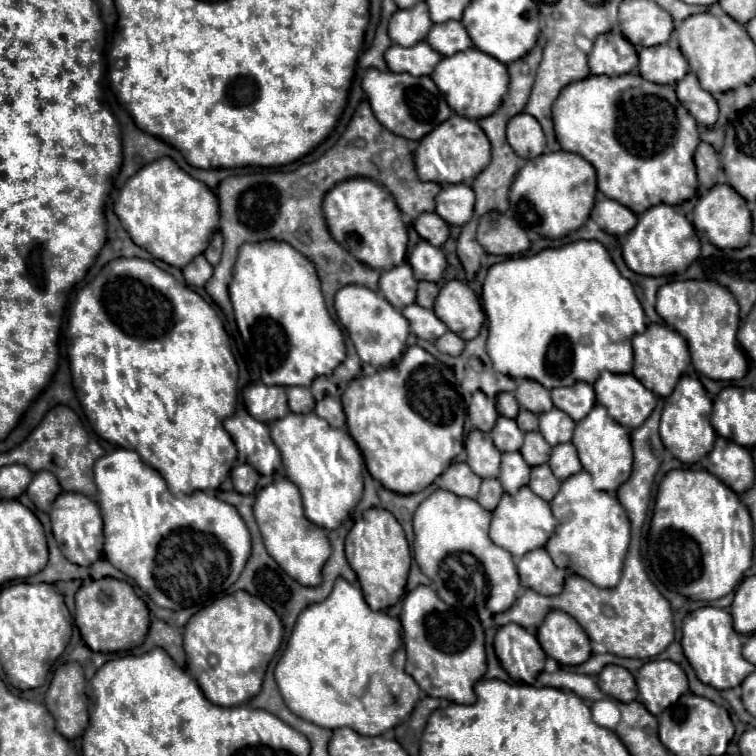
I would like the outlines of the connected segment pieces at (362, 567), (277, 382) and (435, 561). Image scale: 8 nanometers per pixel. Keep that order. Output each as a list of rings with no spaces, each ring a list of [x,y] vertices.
[[[370,508],[362,514],[346,536],[346,558],[350,568],[356,572],[358,584],[372,610],[386,610],[400,600],[412,558],[404,530],[388,510]]]
[[[254,242],[244,244],[236,258],[232,282],[228,284],[234,318],[248,354],[260,364],[262,382],[268,386],[310,386],[314,378],[328,376],[346,360],[346,344],[340,326],[332,320],[322,290],[316,266],[288,242]]]
[[[434,490],[414,512],[414,560],[420,566],[422,574],[426,574],[432,580],[432,586],[436,594],[440,594],[440,600],[448,602],[448,606],[466,610],[486,608],[492,614],[498,614],[514,604],[520,590],[518,572],[512,554],[496,546],[488,538],[488,526],[490,526],[488,510],[484,510],[472,498],[460,498],[448,490]]]

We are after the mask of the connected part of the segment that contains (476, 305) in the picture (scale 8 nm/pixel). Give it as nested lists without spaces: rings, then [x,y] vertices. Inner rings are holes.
[[[450,280],[440,288],[440,294],[434,304],[434,314],[464,340],[478,336],[478,330],[484,322],[484,312],[472,288],[460,280]]]

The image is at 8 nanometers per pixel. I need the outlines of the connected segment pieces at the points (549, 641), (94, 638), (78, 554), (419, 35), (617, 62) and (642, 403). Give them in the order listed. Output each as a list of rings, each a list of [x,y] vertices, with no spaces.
[[[550,610],[546,614],[536,638],[542,650],[562,666],[578,666],[592,656],[590,638],[582,626],[562,610]]]
[[[106,577],[99,580],[86,579],[76,592],[76,626],[82,640],[94,652],[124,652],[140,646],[150,626],[148,606],[136,596],[128,582]]]
[[[62,492],[60,498],[56,498],[56,502],[52,504],[50,520],[52,520],[54,538],[56,538],[62,554],[70,562],[74,562],[78,566],[90,566],[92,562],[96,562],[102,556],[102,544],[104,544],[102,516],[100,516],[98,504],[92,502],[88,496],[78,494],[78,492]]]
[[[418,2],[412,8],[394,12],[388,24],[388,34],[394,44],[412,46],[426,38],[430,26],[432,26],[432,20],[428,14],[428,6],[426,2]]]
[[[612,32],[602,34],[596,38],[592,52],[588,54],[590,74],[604,74],[604,76],[620,76],[636,70],[638,58],[634,46],[622,36]]]
[[[604,372],[594,384],[596,400],[606,406],[608,414],[624,428],[638,428],[652,414],[656,396],[646,390],[632,374]]]

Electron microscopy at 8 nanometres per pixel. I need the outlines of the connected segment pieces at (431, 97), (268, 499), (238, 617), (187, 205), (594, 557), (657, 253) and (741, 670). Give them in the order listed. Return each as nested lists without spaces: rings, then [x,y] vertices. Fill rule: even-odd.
[[[370,68],[362,78],[362,88],[368,96],[374,116],[378,122],[388,128],[390,132],[404,136],[408,140],[420,140],[424,134],[432,132],[440,122],[444,122],[452,110],[448,108],[442,92],[436,88],[430,76],[410,76],[410,74],[396,74],[396,72],[380,72]]]
[[[280,478],[274,480],[270,486],[262,488],[256,494],[254,516],[264,538],[264,546],[268,554],[272,554],[276,564],[302,586],[318,586],[322,582],[322,566],[330,556],[328,532],[308,522],[302,510],[302,498],[300,490],[296,490],[296,484],[288,482],[288,478]]]
[[[236,590],[196,612],[184,628],[186,670],[216,706],[240,706],[262,690],[262,678],[282,642],[278,614],[246,590]]]
[[[172,158],[154,160],[138,170],[120,190],[114,212],[134,244],[176,268],[184,268],[192,258],[204,254],[210,236],[218,230],[216,194],[204,182],[186,174]]]
[[[588,472],[572,474],[560,486],[560,492],[550,502],[552,514],[558,520],[552,538],[546,544],[558,568],[570,568],[582,578],[588,578],[598,588],[614,588],[620,580],[624,556],[630,544],[630,522],[618,498],[592,488]]]
[[[658,204],[638,216],[638,224],[626,236],[622,254],[626,266],[636,274],[674,276],[682,274],[700,256],[700,240],[684,214],[680,214],[674,206]]]
[[[704,606],[704,608],[690,612],[684,618],[682,650],[684,650],[684,656],[688,658],[690,666],[694,668],[696,676],[700,678],[700,682],[704,682],[716,690],[740,686],[742,680],[754,670],[754,666],[750,662],[746,662],[740,654],[742,642],[740,642],[740,634],[732,626],[732,616],[722,608]]]

